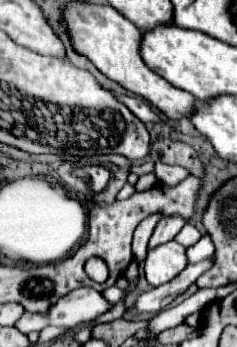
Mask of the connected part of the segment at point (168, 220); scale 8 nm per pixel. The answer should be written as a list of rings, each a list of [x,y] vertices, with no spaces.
[[[171,214],[171,216],[161,218],[159,224],[155,226],[155,232],[153,232],[151,240],[149,240],[149,248],[173,240],[175,234],[183,228],[183,224],[185,224],[185,220],[183,220],[183,216],[179,216],[179,214]]]

